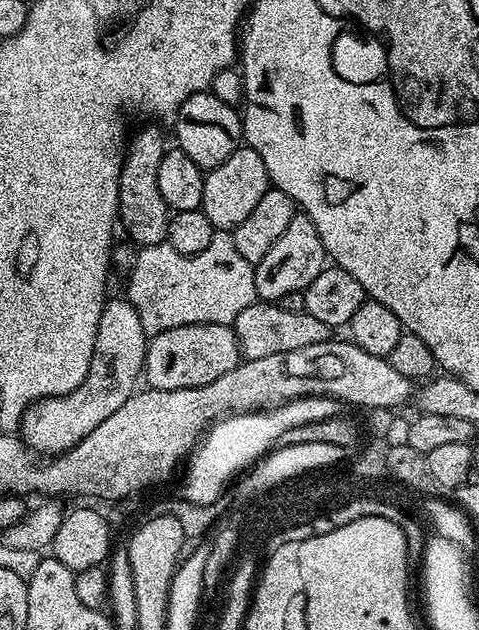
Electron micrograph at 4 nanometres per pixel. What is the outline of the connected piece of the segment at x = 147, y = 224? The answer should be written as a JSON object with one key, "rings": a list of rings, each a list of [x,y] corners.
{"rings":[[[149,124],[127,142],[127,153],[121,160],[119,176],[119,200],[117,217],[128,236],[138,247],[154,246],[168,239],[171,211],[159,193],[159,160],[163,160],[167,149],[165,134],[160,125]]]}

